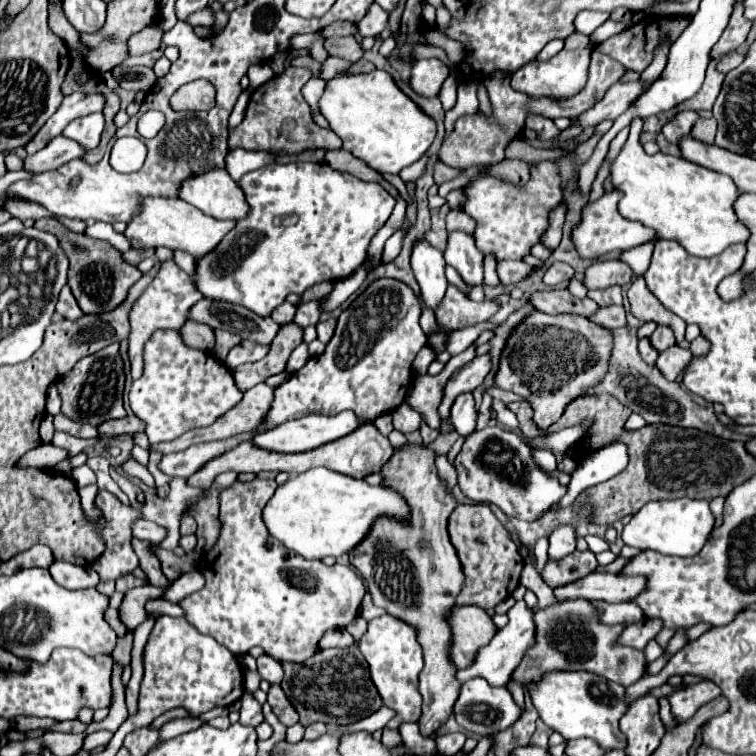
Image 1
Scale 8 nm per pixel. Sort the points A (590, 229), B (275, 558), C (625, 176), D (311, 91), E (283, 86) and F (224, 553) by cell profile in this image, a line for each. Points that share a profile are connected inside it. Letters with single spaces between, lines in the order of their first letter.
A
B F
C
D
E

